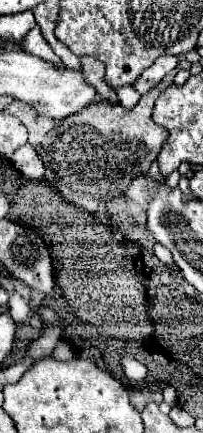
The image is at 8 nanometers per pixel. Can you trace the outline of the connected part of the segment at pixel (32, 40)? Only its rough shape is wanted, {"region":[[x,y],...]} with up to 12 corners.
{"region":[[38,26],[18,44],[24,52],[36,54],[56,68],[66,68],[42,38]]}

